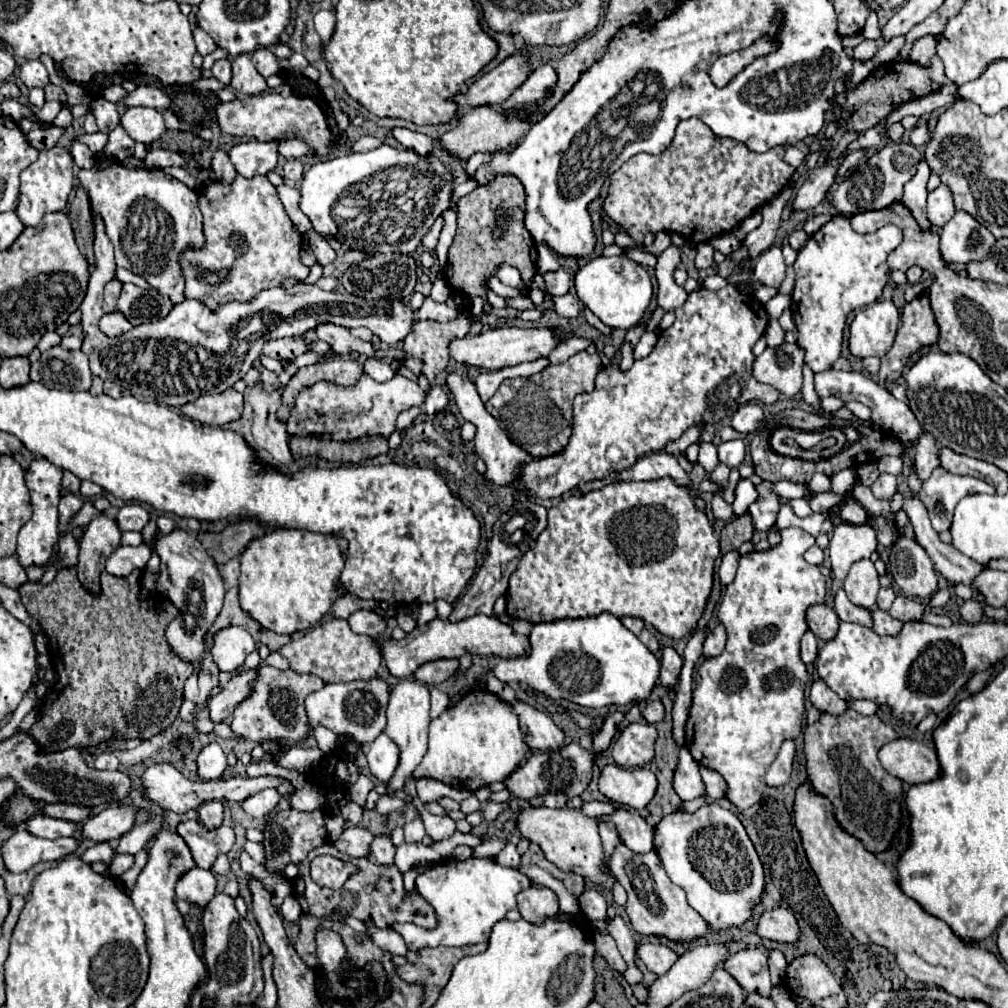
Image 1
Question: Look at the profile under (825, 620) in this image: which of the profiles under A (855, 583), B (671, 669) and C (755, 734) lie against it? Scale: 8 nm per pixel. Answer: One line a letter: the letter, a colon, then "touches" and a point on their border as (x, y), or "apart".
A: apart
B: apart
C: touches (807, 610)

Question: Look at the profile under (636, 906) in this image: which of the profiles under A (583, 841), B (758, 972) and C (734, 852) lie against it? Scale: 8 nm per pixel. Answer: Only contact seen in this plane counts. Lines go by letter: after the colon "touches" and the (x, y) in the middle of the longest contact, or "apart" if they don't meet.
A: touches (612, 874)
B: apart
C: touches (680, 887)

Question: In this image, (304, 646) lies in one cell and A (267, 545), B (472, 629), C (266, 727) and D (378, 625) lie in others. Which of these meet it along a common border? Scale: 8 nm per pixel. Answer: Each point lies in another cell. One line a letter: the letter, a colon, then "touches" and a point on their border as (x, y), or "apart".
A: touches (314, 625)
B: touches (380, 652)
C: touches (307, 673)
D: touches (359, 633)

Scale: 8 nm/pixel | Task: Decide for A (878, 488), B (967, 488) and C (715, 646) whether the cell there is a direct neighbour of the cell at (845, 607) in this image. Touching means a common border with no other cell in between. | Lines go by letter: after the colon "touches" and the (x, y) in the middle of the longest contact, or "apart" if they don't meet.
A: apart
B: apart
C: apart

